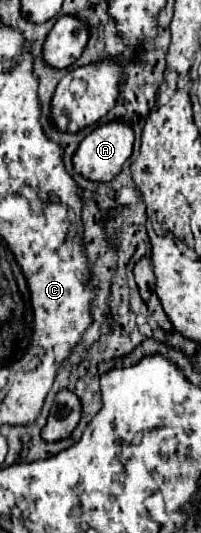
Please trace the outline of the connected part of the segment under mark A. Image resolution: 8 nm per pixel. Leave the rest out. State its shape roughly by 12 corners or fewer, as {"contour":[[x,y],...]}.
{"contour":[[129,119],[103,123],[83,139],[73,167],[111,181],[131,157]]}

